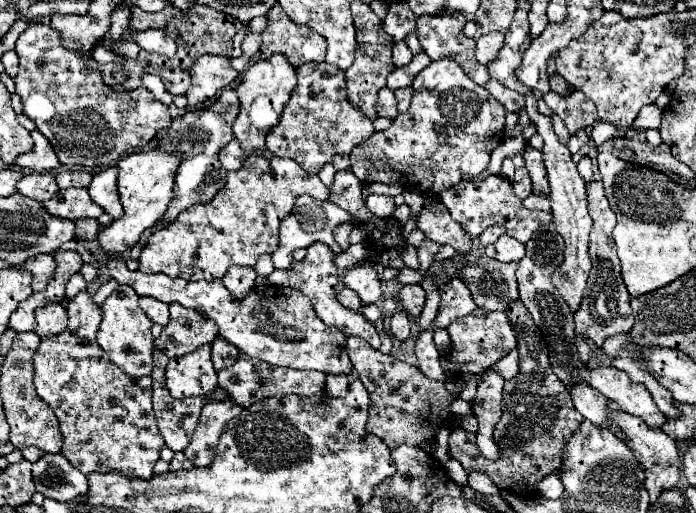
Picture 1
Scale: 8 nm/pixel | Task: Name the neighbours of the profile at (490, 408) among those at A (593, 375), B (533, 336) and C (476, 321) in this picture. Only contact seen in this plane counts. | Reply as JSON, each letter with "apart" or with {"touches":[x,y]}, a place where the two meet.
{"A":"apart","B":{"touches":[495,425]},"C":{"touches":[483,369]}}

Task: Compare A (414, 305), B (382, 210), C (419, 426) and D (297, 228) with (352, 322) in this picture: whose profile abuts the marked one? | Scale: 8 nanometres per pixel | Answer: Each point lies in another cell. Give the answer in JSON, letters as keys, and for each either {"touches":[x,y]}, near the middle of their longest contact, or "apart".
{"A":"apart","B":"apart","C":{"touches":[364,339]},"D":{"touches":[323,243]}}

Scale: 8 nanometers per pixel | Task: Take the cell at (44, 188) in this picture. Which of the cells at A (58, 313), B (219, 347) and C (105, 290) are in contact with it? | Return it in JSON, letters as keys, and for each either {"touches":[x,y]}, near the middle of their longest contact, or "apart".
{"A":"apart","B":"apart","C":"apart"}

